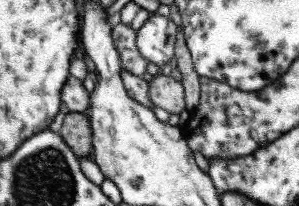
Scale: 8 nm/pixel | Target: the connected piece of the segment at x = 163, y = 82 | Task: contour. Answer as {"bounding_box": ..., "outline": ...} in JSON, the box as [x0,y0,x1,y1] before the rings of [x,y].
{"bounding_box":[148,72,186,114],"outline":[[[160,72],[148,82],[148,98],[167,113],[179,114],[186,109],[182,83]]]}

